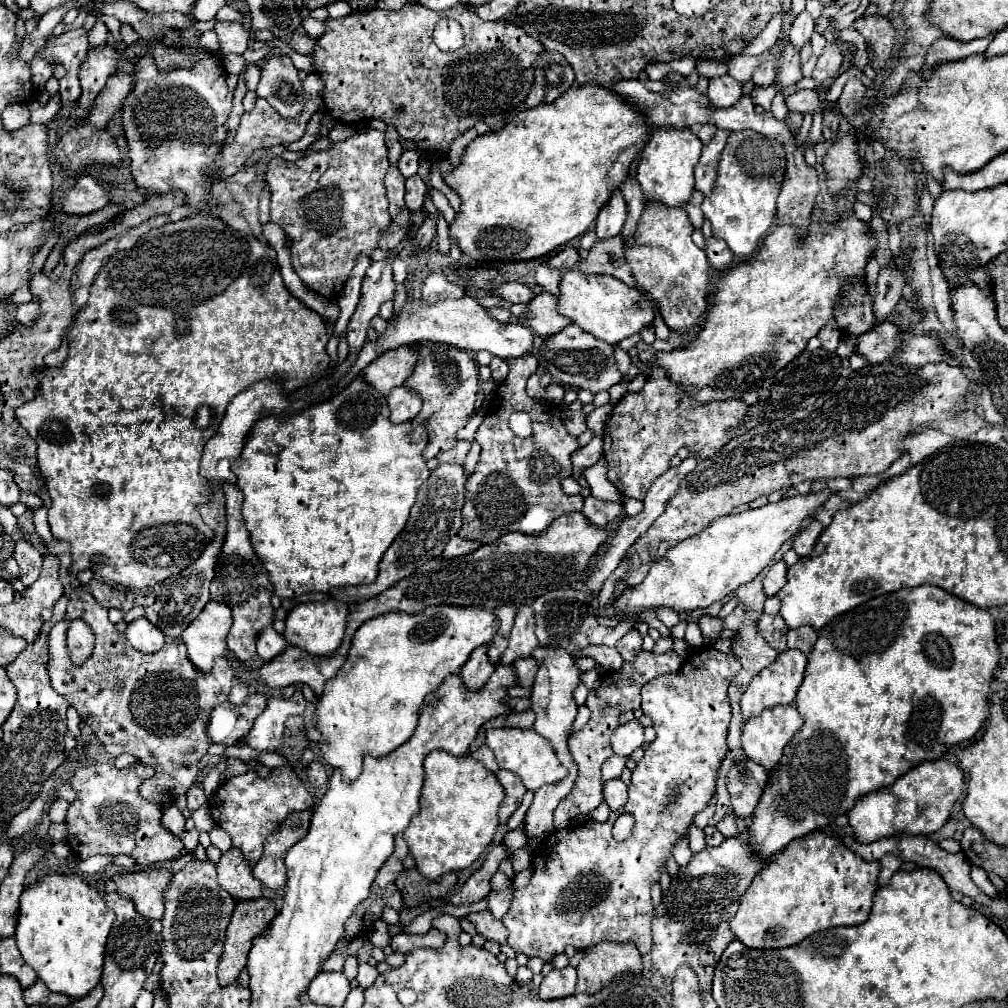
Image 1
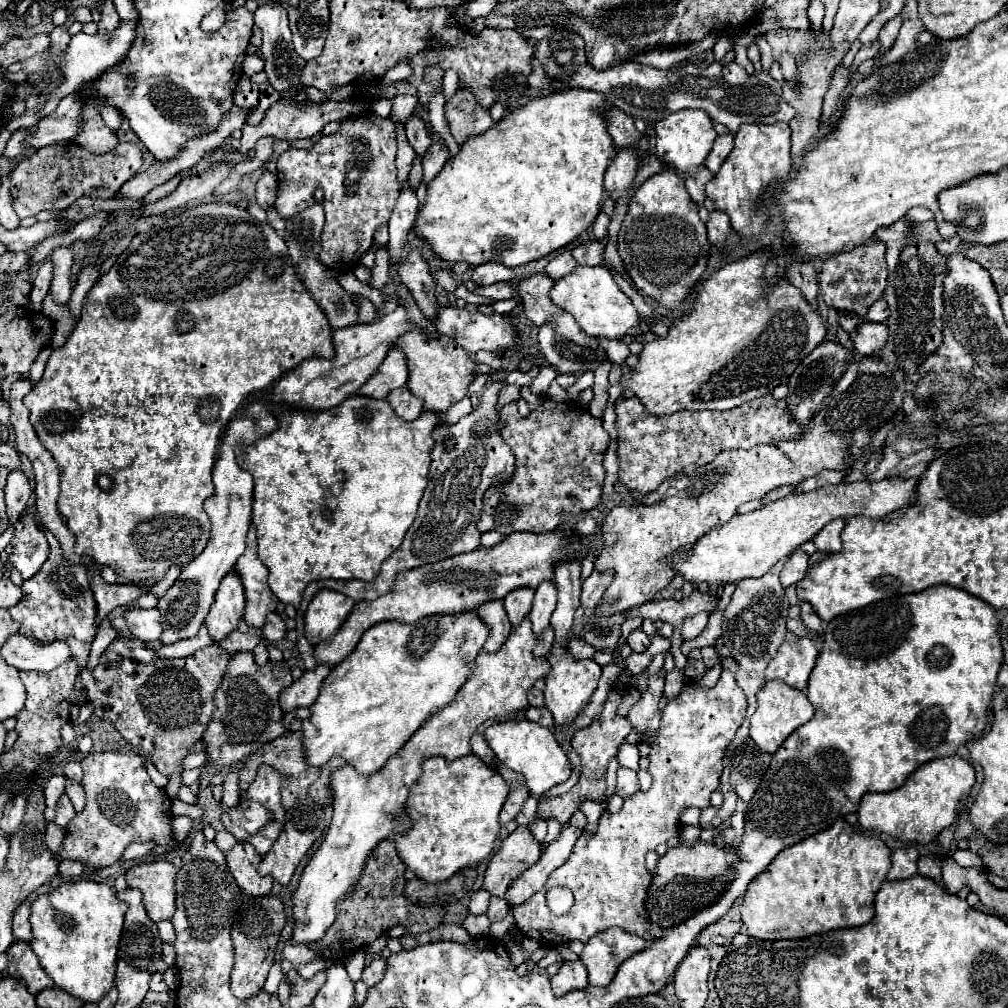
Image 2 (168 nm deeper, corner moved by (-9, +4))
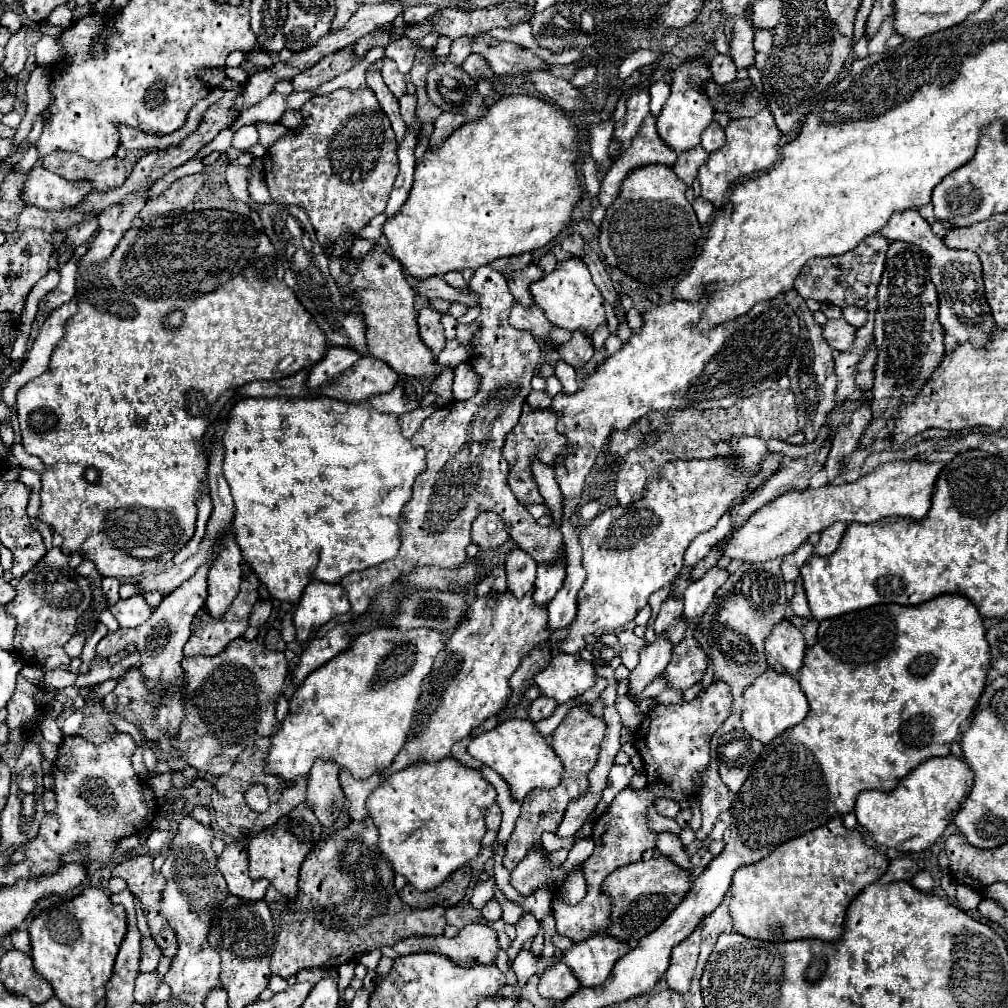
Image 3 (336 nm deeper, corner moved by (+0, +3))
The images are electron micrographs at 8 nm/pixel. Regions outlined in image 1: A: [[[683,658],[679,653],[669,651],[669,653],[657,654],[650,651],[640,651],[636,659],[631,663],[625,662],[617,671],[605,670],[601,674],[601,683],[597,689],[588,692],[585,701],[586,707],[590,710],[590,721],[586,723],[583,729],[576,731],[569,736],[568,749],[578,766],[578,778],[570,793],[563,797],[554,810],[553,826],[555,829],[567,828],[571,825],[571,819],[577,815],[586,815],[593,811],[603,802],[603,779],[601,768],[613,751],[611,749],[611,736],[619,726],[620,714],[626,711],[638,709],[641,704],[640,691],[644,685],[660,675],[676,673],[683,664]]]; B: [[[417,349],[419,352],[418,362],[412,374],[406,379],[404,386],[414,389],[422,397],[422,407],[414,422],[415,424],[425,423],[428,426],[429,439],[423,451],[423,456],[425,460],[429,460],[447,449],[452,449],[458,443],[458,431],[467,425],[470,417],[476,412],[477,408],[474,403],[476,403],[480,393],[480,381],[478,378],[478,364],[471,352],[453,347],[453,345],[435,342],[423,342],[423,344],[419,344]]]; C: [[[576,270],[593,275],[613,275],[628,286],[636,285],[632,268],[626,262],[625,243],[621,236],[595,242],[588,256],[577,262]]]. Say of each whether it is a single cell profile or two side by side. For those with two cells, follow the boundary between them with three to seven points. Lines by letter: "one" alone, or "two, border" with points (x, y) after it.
A: one
B: one
C: one

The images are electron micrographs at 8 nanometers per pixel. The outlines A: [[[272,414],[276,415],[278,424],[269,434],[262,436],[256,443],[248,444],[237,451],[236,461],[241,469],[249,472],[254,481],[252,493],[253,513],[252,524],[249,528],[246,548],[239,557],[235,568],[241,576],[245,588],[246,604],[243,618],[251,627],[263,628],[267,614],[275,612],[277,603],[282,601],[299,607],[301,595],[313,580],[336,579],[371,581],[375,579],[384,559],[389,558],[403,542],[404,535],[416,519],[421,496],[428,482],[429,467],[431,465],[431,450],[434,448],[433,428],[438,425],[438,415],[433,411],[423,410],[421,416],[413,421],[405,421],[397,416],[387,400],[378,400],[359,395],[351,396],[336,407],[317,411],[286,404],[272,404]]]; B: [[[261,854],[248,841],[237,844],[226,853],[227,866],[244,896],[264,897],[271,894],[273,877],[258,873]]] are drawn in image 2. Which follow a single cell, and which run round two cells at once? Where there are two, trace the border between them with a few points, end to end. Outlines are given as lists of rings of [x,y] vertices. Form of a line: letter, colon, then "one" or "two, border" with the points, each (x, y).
A: two, border (252, 523), (257, 543), (257, 556), (267, 569), (268, 587), (279, 600)
B: one

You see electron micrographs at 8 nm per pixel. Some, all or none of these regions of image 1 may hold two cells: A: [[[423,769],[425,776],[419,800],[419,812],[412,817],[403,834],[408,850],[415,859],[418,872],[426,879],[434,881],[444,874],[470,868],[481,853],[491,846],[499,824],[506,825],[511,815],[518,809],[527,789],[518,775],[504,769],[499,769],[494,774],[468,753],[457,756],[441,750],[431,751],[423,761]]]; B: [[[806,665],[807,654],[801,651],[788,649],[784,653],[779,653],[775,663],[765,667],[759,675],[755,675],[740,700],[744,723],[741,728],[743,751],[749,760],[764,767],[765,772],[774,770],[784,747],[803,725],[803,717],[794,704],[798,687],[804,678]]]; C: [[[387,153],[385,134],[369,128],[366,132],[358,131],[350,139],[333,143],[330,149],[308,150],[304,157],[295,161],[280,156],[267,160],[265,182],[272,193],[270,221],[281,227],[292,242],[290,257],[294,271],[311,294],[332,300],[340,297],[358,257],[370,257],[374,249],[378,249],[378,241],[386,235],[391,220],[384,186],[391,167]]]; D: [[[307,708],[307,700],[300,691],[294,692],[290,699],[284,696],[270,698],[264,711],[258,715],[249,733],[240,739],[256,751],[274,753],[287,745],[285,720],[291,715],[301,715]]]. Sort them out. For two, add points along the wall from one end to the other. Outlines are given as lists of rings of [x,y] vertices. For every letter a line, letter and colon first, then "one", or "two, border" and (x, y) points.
A: two, border (495, 773), (504, 792), (504, 796), (497, 809), (499, 823)
B: two, border (793, 705), (791, 703), (776, 704), (763, 710), (755, 717), (751, 717), (744, 724)
C: one
D: one

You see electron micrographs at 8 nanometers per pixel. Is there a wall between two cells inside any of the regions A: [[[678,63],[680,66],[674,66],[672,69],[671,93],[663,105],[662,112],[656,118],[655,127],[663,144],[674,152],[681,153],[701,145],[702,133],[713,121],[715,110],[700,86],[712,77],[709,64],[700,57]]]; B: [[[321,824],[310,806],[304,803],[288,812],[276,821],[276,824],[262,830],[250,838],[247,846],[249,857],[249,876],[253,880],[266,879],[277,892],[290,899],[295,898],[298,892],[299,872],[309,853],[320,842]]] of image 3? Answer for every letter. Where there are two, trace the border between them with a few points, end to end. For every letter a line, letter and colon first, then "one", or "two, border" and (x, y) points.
A: one
B: one

